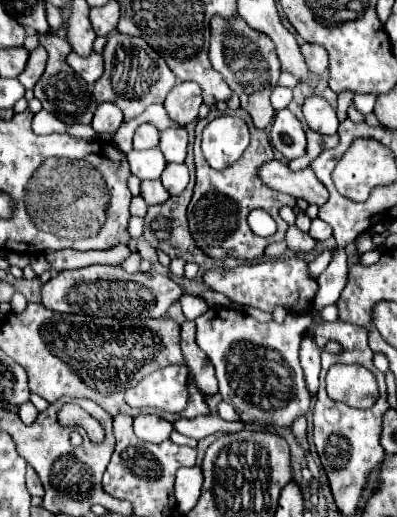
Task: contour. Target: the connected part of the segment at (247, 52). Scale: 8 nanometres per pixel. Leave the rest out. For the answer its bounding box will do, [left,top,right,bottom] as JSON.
[210,17,280,129]

